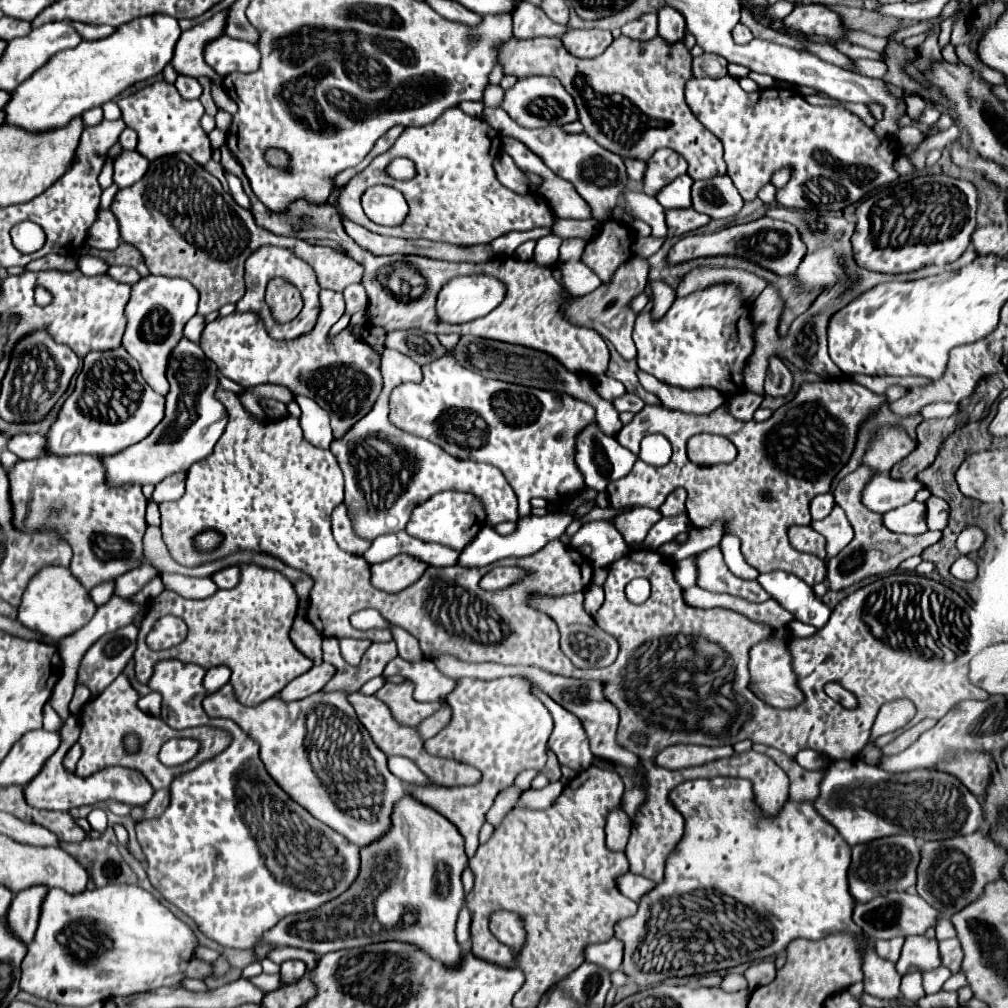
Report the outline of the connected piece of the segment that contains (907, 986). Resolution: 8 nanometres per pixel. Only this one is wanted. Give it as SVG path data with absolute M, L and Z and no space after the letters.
M909 974L901 980L901 994L909 1000L919 1000L925 996L925 990L921 986L921 974Z

